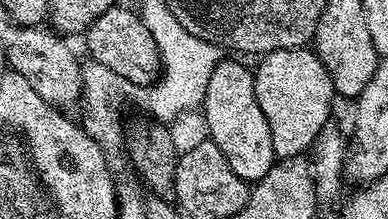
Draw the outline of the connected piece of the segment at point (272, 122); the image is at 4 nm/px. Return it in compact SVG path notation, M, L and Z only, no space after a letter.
M295 47L272 51L254 67L254 93L258 109L270 127L270 141L274 143L277 160L304 155L315 144L323 127L329 126L334 92L330 75L316 56L315 50Z

